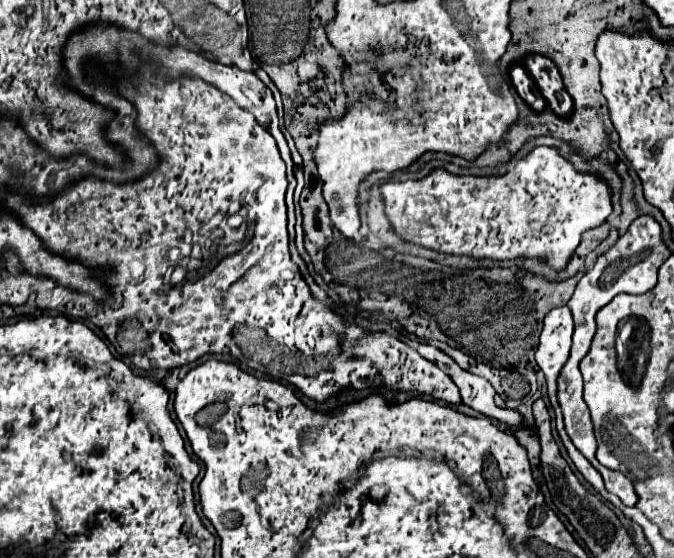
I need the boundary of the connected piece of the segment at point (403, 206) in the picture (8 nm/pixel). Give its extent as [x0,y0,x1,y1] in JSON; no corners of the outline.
[382,146,612,270]

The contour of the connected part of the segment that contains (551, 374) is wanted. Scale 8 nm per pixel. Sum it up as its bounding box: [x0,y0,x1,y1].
[536,306,574,408]

